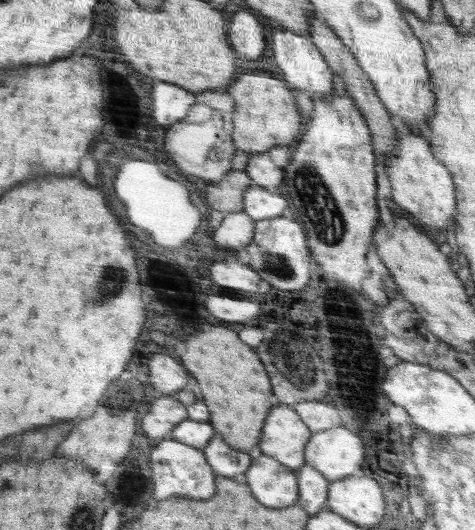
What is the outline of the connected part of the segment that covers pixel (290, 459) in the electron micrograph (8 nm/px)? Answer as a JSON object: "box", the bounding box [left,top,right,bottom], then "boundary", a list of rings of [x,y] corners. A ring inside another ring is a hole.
{"box":[258,403,311,470],"boundary":[[[278,403],[265,419],[258,445],[263,454],[297,470],[306,464],[305,449],[311,436],[299,414]]]}

